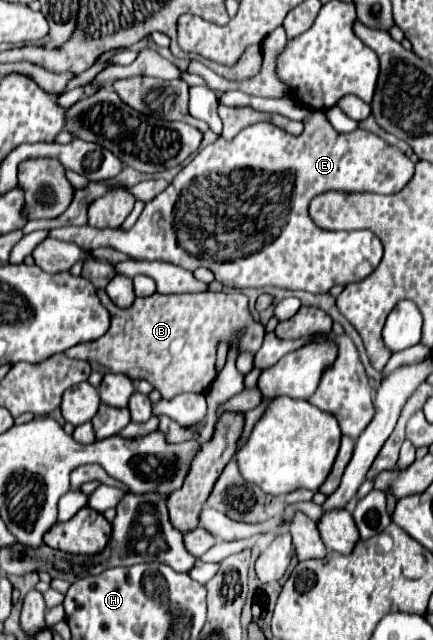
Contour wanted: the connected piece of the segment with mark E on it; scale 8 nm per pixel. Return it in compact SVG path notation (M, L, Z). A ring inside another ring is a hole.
M313 111L313 115L309 115L305 119L305 129L301 135L289 135L283 129L271 125L271 123L255 123L249 125L247 129L243 129L239 135L235 135L231 141L225 141L223 137L219 137L215 143L207 145L205 149L201 149L179 173L177 177L169 183L169 187L159 193L157 197L153 197L151 201L145 203L143 213L139 215L139 219L135 221L135 225L129 231L119 231L119 229L109 229L109 231L99 231L97 227L91 225L83 225L83 227L75 227L75 225L67 225L67 227L57 227L51 231L49 237L59 239L59 241L71 241L77 243L81 249L99 249L99 247L111 247L117 249L125 255L129 255L131 259L145 259L145 261L167 261L173 263L177 267L183 267L187 271L195 271L197 267L207 267L209 271L215 273L215 279L227 287L283 287L283 289L293 289L293 291L307 291L307 293L329 293L331 287L335 285L349 285L355 283L359 279L365 279L371 271L375 271L375 267L379 265L381 257L383 257L383 245L379 241L379 237L375 237L375 233L371 231L327 231L317 227L311 217L309 217L309 201L313 197L317 197L323 191L329 189L343 189L343 191L373 191L373 193L383 193L383 195L391 195L395 191L401 191L407 185L407 179L411 179L411 173L415 169L413 161L399 151L395 145L389 145L387 141L383 141L381 137L377 137L371 131L365 129L355 129L351 133L337 133L333 129L333 125L329 123L325 111Z

